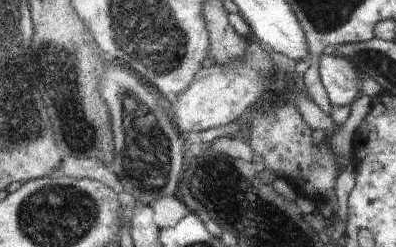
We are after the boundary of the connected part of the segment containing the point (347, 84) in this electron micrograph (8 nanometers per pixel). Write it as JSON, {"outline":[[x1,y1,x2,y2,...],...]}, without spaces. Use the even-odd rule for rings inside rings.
{"outline":[[319,55,319,75,329,102,336,106,352,104,363,92,364,77,343,57]]}

